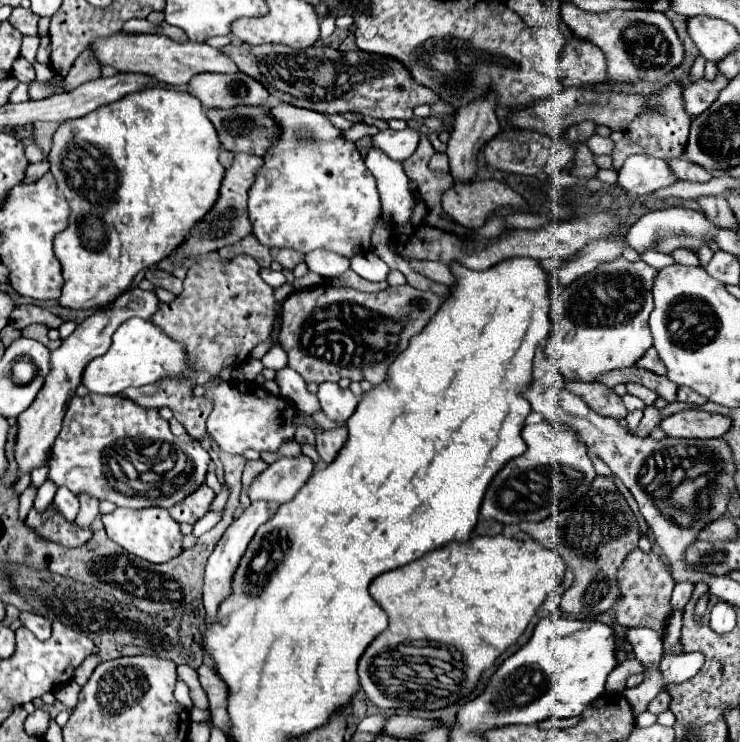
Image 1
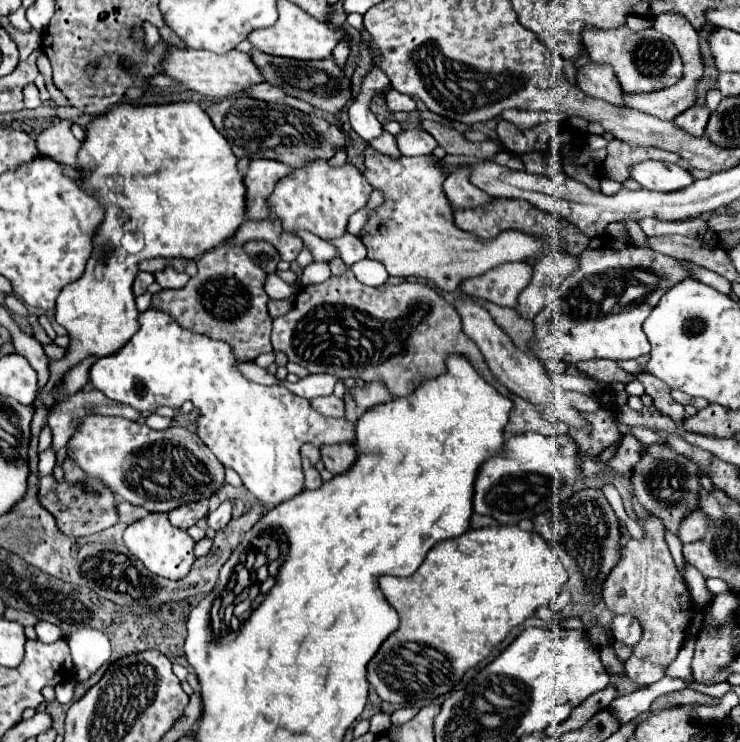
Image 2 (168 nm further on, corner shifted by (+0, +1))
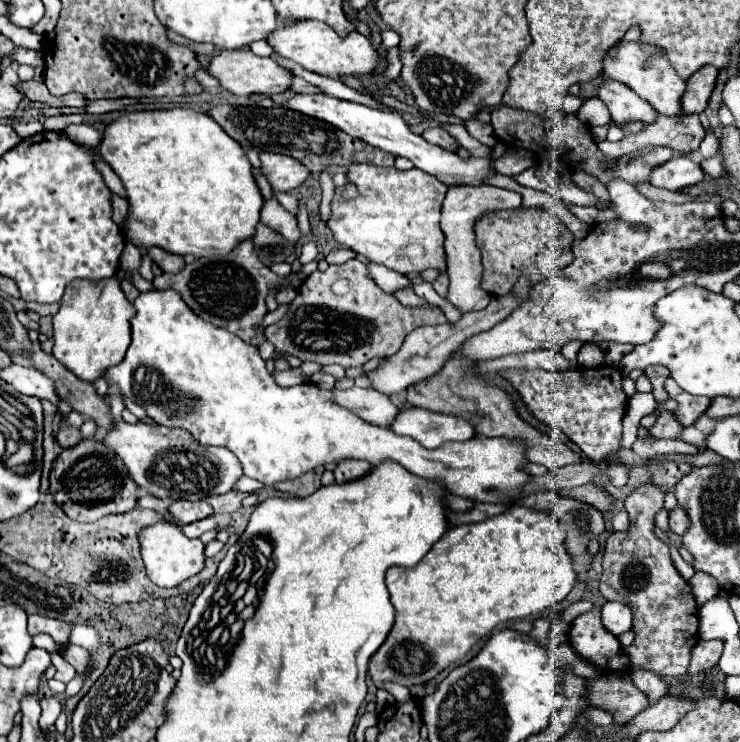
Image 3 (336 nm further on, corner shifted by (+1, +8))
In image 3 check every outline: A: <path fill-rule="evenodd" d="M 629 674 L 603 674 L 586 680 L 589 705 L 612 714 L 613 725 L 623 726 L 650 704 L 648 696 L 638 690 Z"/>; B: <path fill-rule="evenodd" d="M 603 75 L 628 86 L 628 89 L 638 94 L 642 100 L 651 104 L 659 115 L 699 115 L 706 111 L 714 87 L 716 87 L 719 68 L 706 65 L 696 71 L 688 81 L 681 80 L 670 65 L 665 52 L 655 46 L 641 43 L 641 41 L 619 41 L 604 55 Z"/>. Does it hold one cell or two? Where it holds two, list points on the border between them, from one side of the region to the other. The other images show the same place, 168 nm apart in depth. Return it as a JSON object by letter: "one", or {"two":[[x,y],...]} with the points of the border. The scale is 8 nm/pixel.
{"A":"one","B":{"two":[[686,81],[680,100],[681,108],[685,114]]}}

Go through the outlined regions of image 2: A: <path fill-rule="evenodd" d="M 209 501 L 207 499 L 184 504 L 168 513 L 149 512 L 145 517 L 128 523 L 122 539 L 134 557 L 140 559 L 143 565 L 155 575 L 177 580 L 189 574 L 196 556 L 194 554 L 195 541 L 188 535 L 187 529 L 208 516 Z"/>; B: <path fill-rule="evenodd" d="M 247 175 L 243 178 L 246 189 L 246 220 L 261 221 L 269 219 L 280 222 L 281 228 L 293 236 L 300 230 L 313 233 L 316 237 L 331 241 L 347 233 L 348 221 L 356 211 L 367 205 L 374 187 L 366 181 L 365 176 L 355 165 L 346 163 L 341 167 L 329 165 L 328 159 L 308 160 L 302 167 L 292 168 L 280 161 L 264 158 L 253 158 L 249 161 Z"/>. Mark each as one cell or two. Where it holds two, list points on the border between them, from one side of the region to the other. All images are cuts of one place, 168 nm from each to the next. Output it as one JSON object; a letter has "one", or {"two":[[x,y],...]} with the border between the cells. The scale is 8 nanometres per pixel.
{"A":{"two":[[168,513],[168,519],[175,526],[186,530]]},"B":{"two":[[293,168],[273,186],[266,198],[265,205],[268,208],[268,217]]}}

